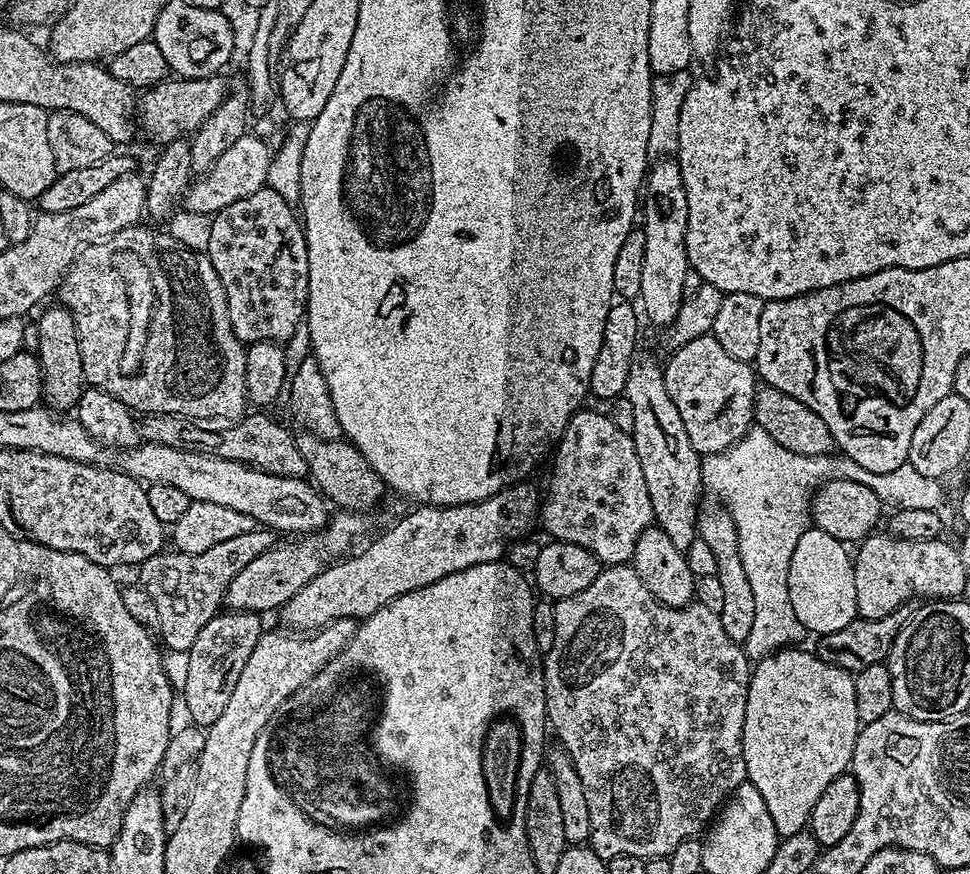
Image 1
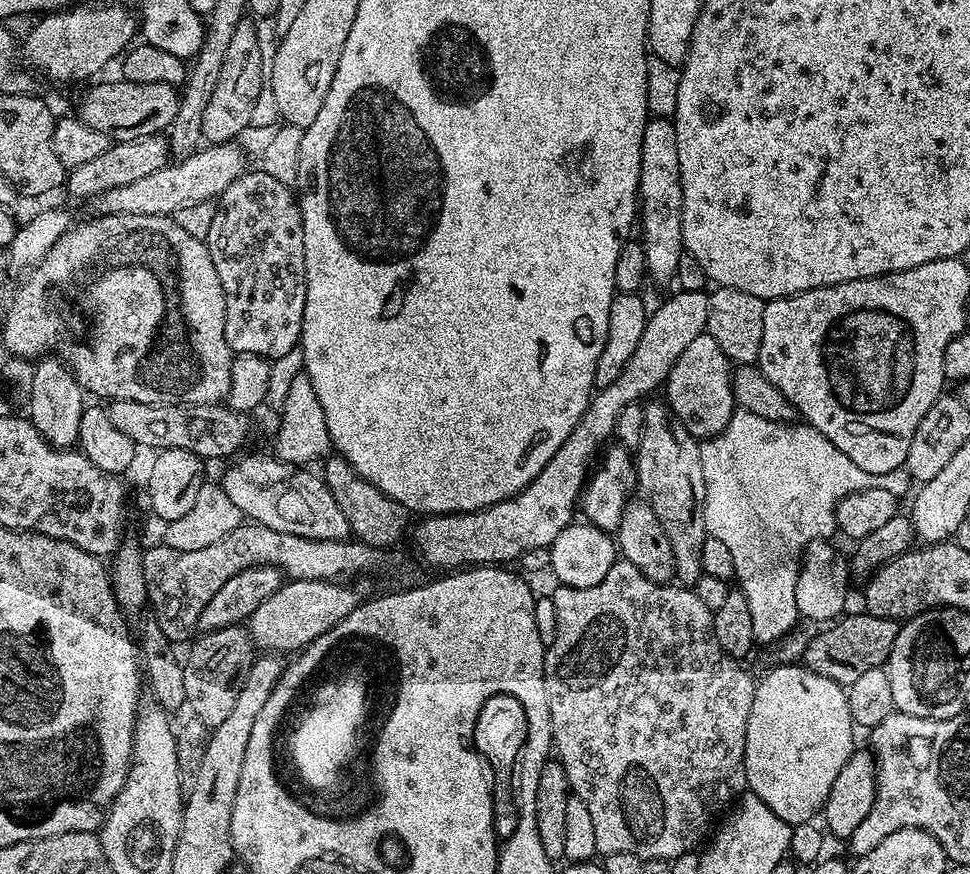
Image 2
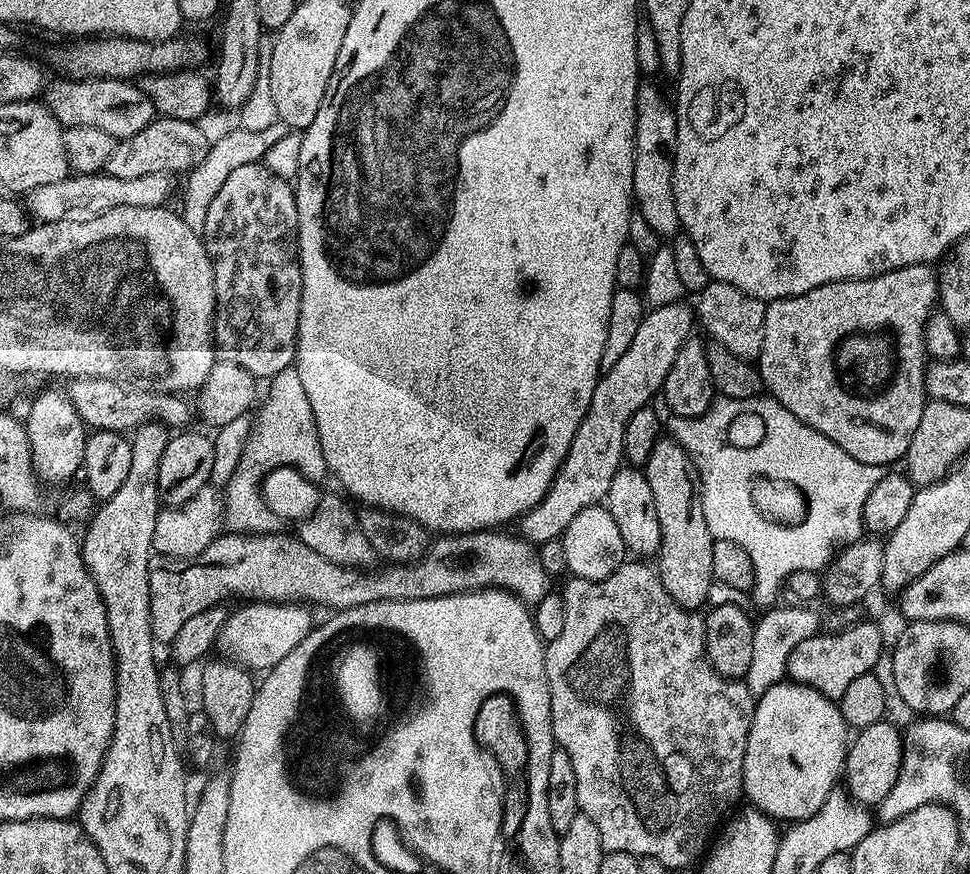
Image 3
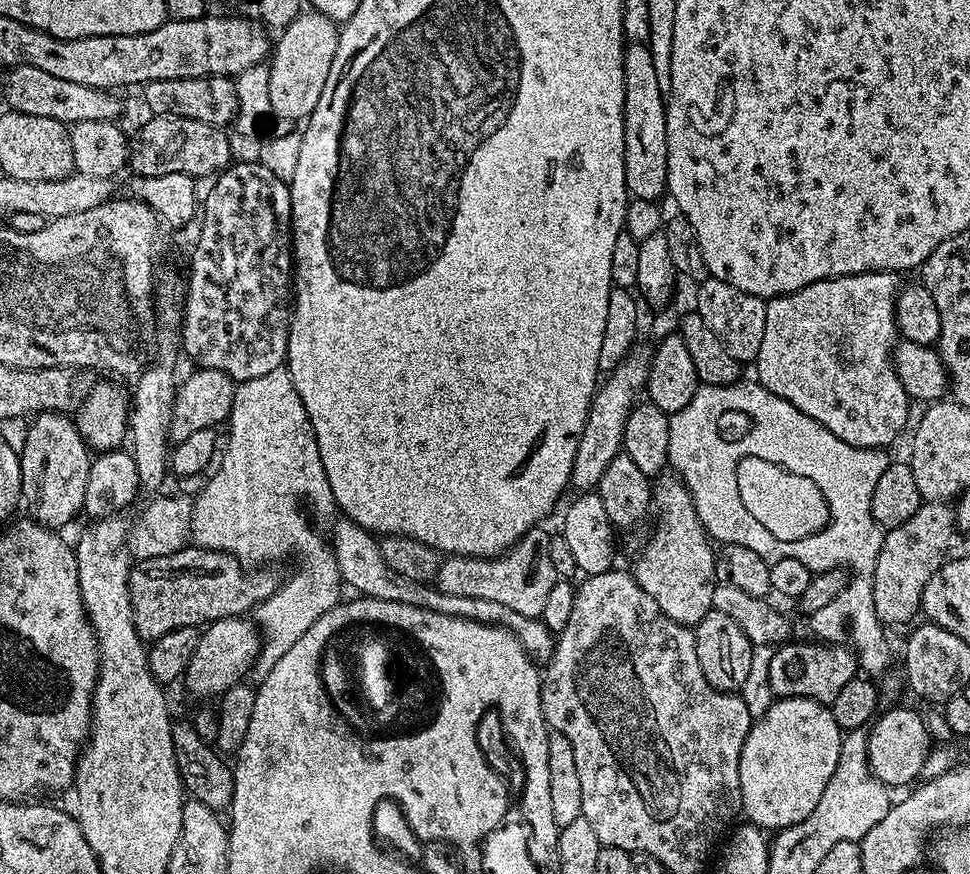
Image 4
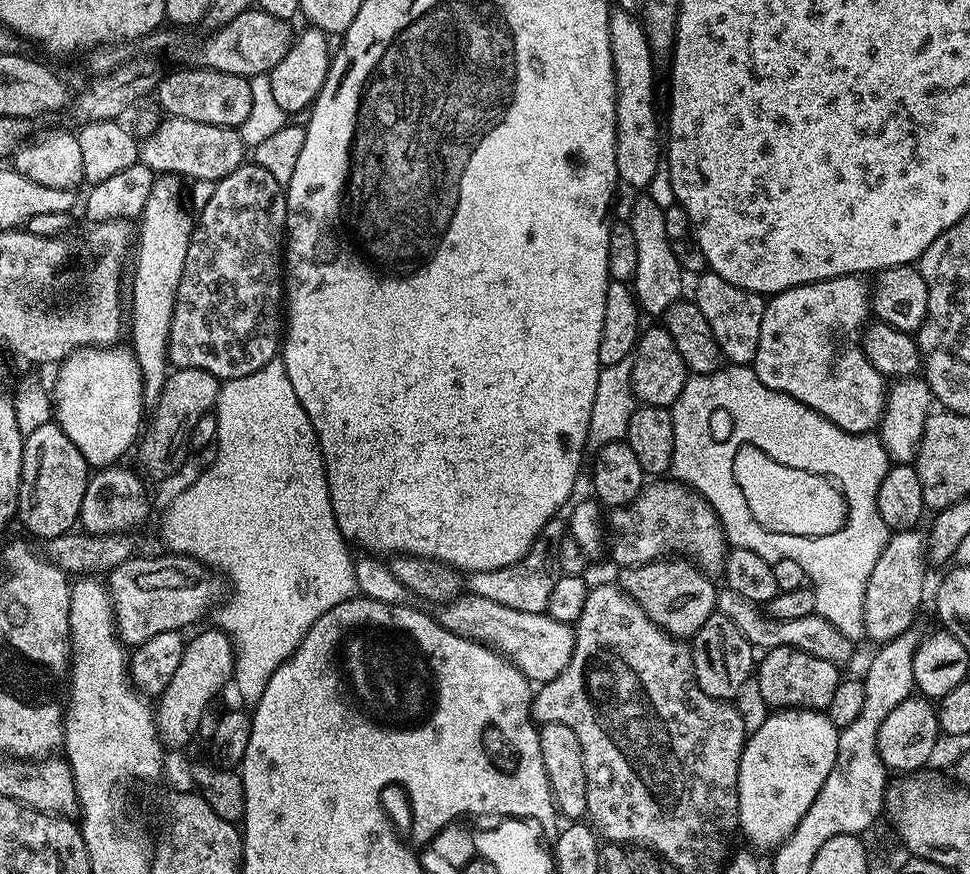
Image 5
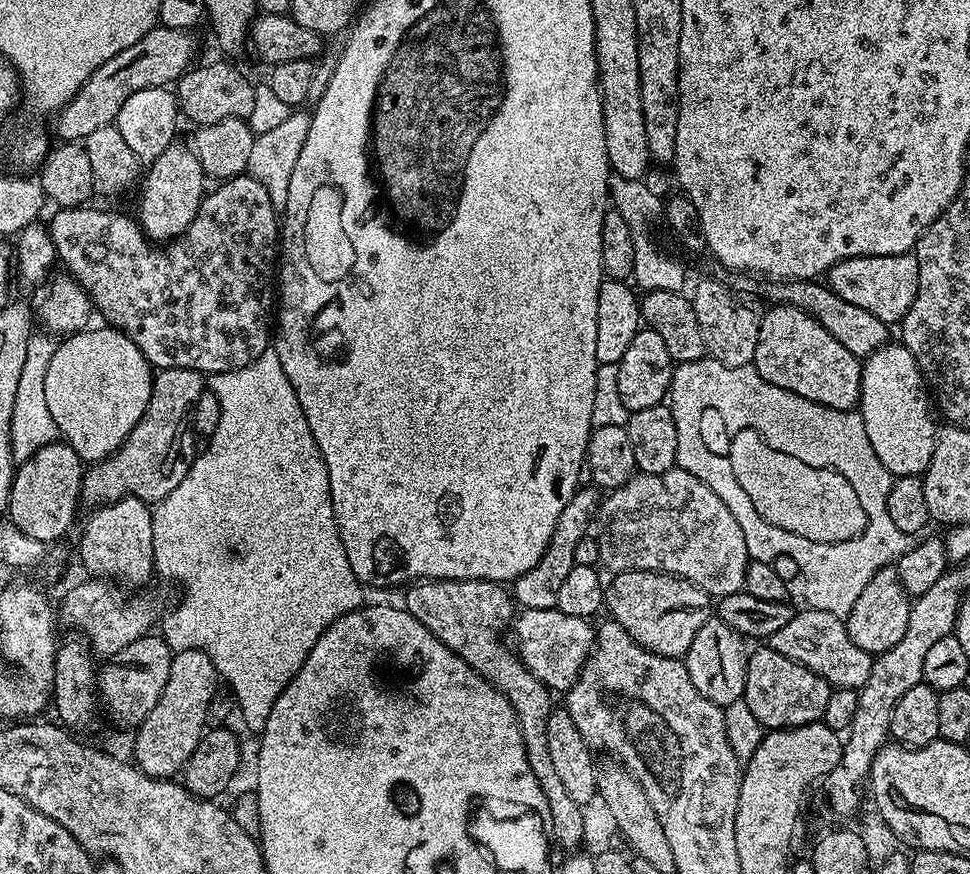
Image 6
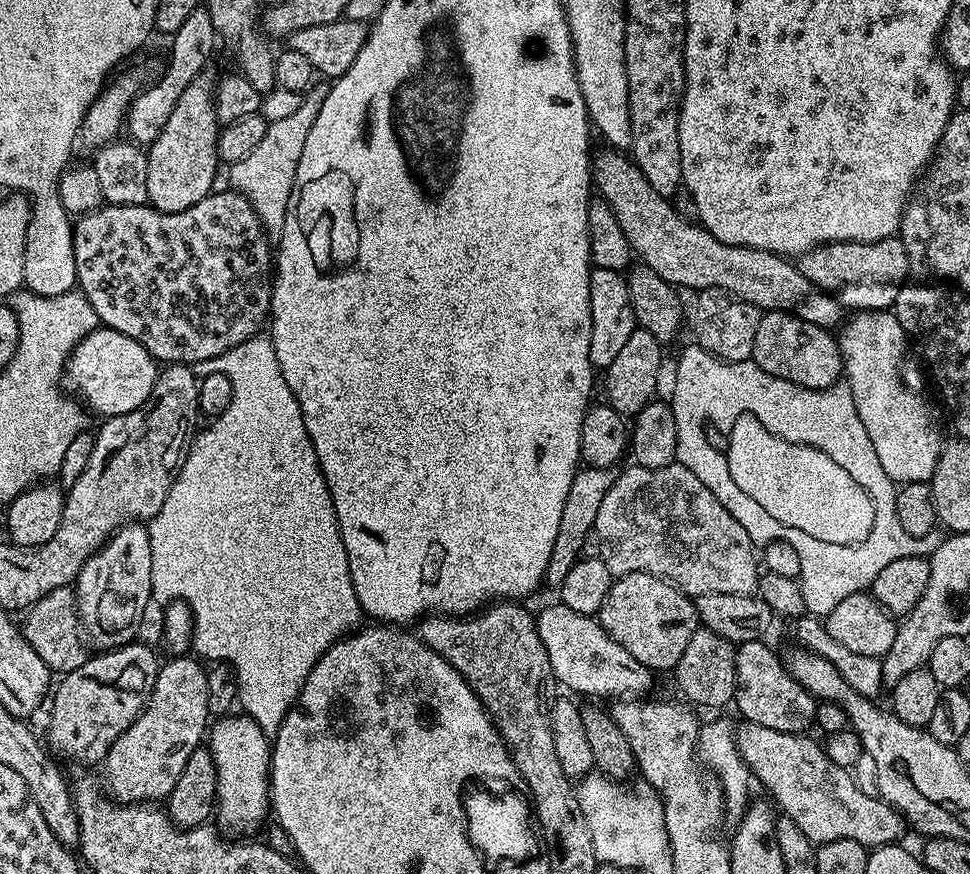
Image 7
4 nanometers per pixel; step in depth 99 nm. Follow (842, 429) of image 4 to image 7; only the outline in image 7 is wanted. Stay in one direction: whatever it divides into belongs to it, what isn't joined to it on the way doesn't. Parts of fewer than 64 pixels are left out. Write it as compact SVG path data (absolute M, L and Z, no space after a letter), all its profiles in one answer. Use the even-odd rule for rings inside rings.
M788 312L761 315L758 334L754 334L752 359L766 374L774 374L774 378L794 382L803 388L829 388L841 379L844 370L837 337L829 329L814 326L814 322L802 322L802 318Z

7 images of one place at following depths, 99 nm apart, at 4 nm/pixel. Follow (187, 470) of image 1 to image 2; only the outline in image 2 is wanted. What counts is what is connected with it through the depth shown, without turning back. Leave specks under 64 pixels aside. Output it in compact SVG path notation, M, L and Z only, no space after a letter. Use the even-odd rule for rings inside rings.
M268 456L237 459L232 462L237 464L230 465L224 472L222 486L230 502L238 506L241 517L262 526L270 526L270 530L278 530L282 534L298 534L298 538L348 540L350 533L346 517L338 502L334 502L334 494L330 494L323 479L317 473L315 476L308 472L312 470L307 467Z

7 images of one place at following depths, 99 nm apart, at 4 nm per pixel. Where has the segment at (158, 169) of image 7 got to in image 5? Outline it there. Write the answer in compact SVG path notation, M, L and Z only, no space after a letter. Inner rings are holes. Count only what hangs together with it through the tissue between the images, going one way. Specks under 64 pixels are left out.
M160 174L155 177L144 212L138 219L140 242L135 245L137 262L130 276L130 304L132 304L130 349L136 356L141 370L144 395L152 402L160 397L164 379L170 371L168 334L178 282L182 278L186 250L192 241L194 227L194 216L186 203L186 188L180 183L182 180L179 175Z

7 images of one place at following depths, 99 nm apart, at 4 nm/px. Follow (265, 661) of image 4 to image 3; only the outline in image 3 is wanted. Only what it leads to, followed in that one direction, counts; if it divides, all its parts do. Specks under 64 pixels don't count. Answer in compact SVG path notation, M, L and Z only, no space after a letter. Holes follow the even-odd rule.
M295 366L282 370L276 376L271 377L268 393L263 393L262 403L255 413L256 425L244 444L244 453L228 480L228 489L223 489L224 497L224 523L231 531L245 534L259 534L261 532L277 531L278 521L275 514L266 506L264 494L261 488L262 481L269 472L275 468L296 468L308 480L323 481L323 476L329 475L326 466L326 458L322 458L322 442L318 442L318 426L314 422L314 410L310 410L310 401L306 399L306 390L302 386L302 378L298 378L298 370Z

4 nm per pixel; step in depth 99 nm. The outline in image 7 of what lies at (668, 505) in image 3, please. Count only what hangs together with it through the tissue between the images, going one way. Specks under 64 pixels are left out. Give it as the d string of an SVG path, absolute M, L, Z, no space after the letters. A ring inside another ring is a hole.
M634 572L617 576L606 594L598 613L600 625L629 654L634 654L642 666L660 674L675 669L678 658L686 651L690 638L701 627L700 615L696 613L696 601L681 592L671 581L650 573Z

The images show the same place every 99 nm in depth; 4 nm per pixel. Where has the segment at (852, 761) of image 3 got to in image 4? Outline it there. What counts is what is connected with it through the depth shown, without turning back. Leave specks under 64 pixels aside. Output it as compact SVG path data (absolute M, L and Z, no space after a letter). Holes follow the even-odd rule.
M892 708L889 712L883 712L873 719L867 729L868 761L872 775L888 785L889 789L896 790L903 784L911 785L917 779L915 776L919 777L923 773L924 762L930 751L928 728L923 718L912 708Z

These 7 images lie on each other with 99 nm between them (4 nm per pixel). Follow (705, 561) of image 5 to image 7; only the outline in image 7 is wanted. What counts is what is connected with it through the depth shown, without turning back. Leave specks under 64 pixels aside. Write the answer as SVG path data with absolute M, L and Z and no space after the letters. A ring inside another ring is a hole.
M673 462L670 466L659 467L658 470L650 470L648 467L638 467L635 464L629 465L624 472L620 472L614 485L610 486L610 490L606 492L606 497L602 498L601 509L595 518L595 526L593 531L598 534L598 542L600 542L599 559L604 561L606 568L612 576L625 576L626 574L640 572L650 573L652 576L660 576L671 581L681 592L686 593L693 598L702 594L720 593L720 594L746 594L747 596L757 593L757 582L759 580L760 564L758 556L754 554L756 546L752 543L752 539L743 529L742 524L722 504L718 498L711 493L709 489L697 477L692 470L686 469L679 462Z

